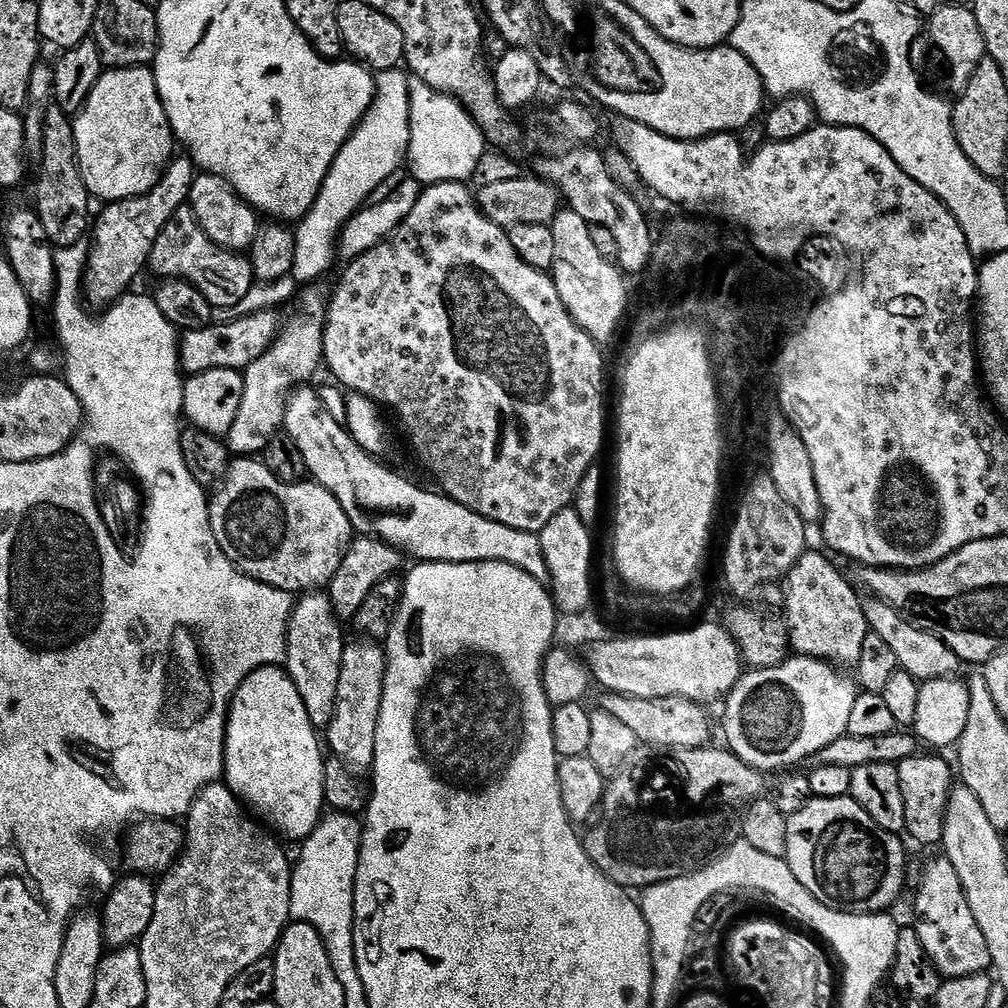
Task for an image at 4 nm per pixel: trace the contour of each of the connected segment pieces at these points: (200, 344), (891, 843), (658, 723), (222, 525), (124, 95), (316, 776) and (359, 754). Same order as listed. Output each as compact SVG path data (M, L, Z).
M279 311L252 313L248 317L238 318L236 321L212 323L202 330L183 333L180 341L180 362L183 371L188 376L197 376L206 370L234 370L240 372L250 367L276 341L282 329Z
M851 795L842 798L817 796L788 817L786 863L791 879L796 879L812 895L813 901L857 914L884 914L904 892L904 867L908 860L904 857L904 844L900 839L897 833L882 830Z
M605 691L602 696L599 707L630 726L630 730L634 730L634 734L640 737L641 745L657 748L702 748L713 743L712 720L708 717L709 709L703 703L680 696L640 698L609 691Z
M236 458L228 465L226 475L219 481L216 493L211 493L208 513L218 546L241 572L250 578L269 584L289 594L307 594L327 589L338 574L342 558L354 539L352 519L342 510L338 498L315 482L284 484L260 458Z
M148 66L105 70L98 78L94 90L90 90L90 98L86 98L84 107L75 113L74 142L76 160L80 163L80 173L89 197L96 199L97 196L103 202L115 202L151 192L174 159L172 127L158 92L155 71Z
M267 664L264 668L254 670L232 696L232 704L228 708L228 733L224 739L223 779L228 789L273 833L279 834L285 841L307 840L308 835L320 825L322 813L326 808L324 799L326 752L322 747L321 737L319 740L316 736L319 736L318 730L310 722L310 714L306 714L302 694L298 694L298 686L294 686L294 682L283 667Z
M359 639L353 644L351 641L344 645L342 670L338 674L336 713L326 729L328 735L326 744L331 755L343 759L348 768L368 770L371 769L374 758L374 738L378 730L378 714L382 706L382 690L388 658L385 649L377 641Z

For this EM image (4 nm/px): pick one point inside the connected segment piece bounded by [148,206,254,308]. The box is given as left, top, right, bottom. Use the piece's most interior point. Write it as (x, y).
(184, 251)

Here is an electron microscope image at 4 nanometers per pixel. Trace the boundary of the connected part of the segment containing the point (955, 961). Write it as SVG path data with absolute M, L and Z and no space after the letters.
M940 854L937 860L932 860L924 868L924 881L920 884L920 893L916 896L916 912L920 917L914 921L914 927L926 954L934 962L941 977L962 978L970 974L988 972L992 967L990 946L986 946L986 938L982 930L978 930L978 922L974 922L974 910L970 910L968 895L964 892L962 882L958 882L958 874L954 870L954 862Z

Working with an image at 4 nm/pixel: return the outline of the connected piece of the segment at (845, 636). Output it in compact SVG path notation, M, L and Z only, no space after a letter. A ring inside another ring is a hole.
M808 550L789 570L782 585L784 608L788 611L786 623L791 651L801 656L819 656L820 659L835 662L837 665L848 663L848 666L854 666L858 662L858 654L862 654L862 642L866 642L870 629L861 597L856 597L856 592L848 585L847 578L822 553Z

